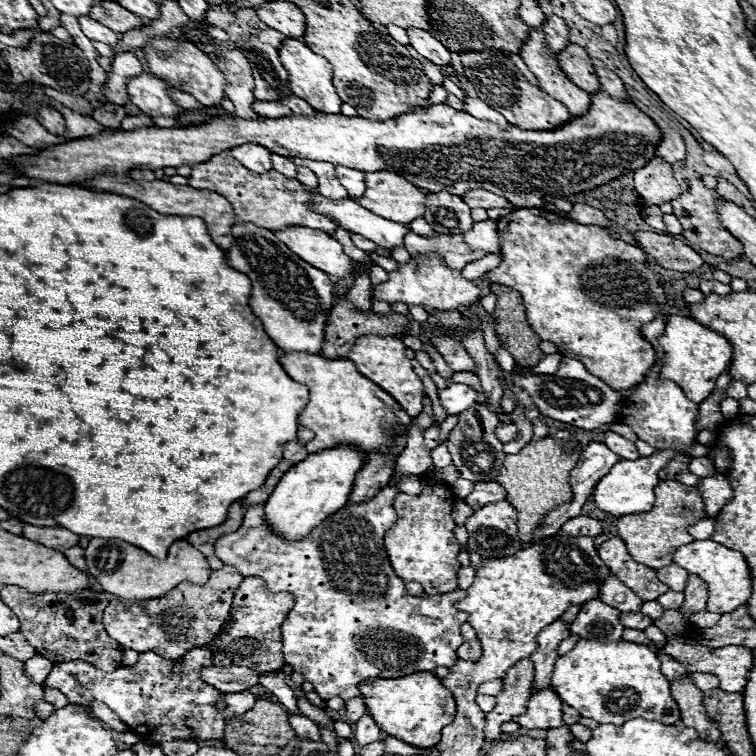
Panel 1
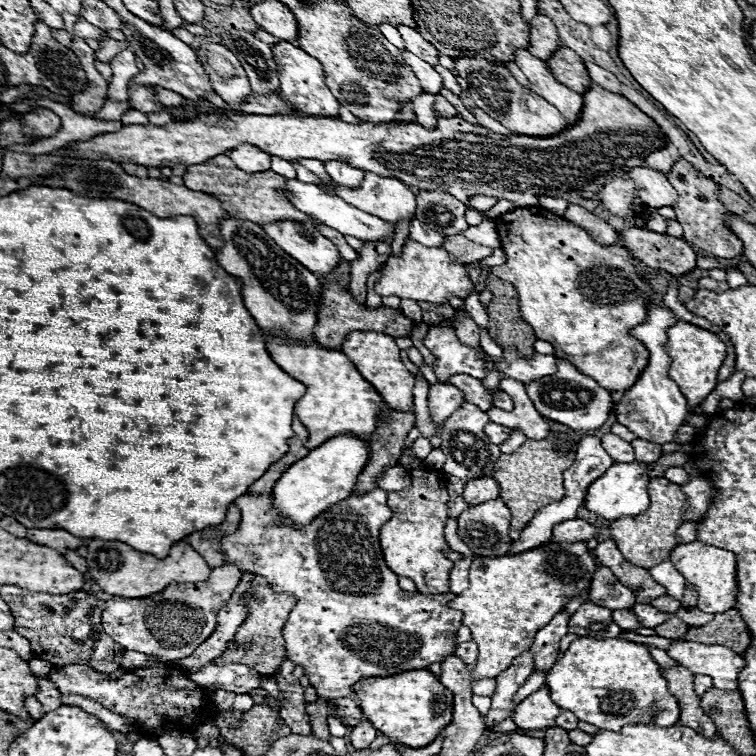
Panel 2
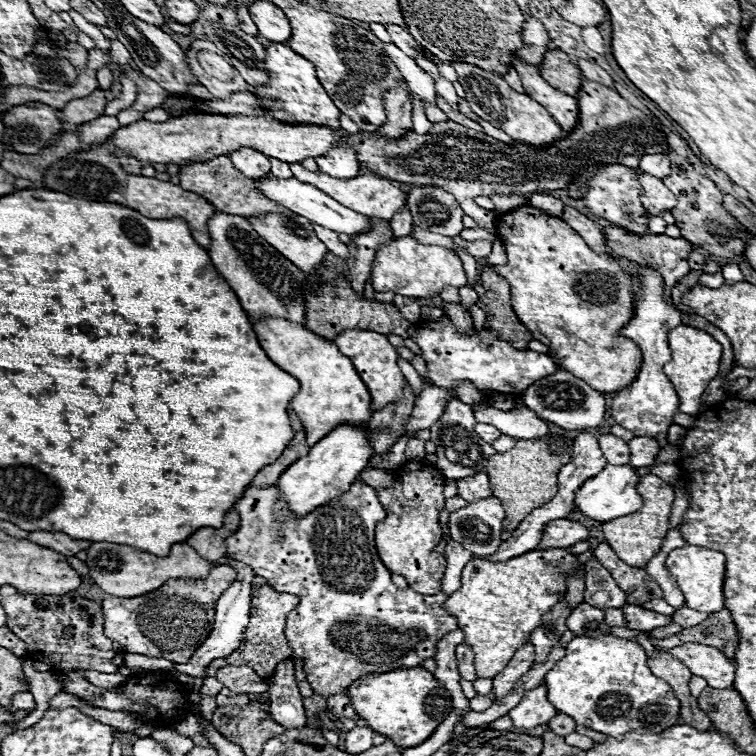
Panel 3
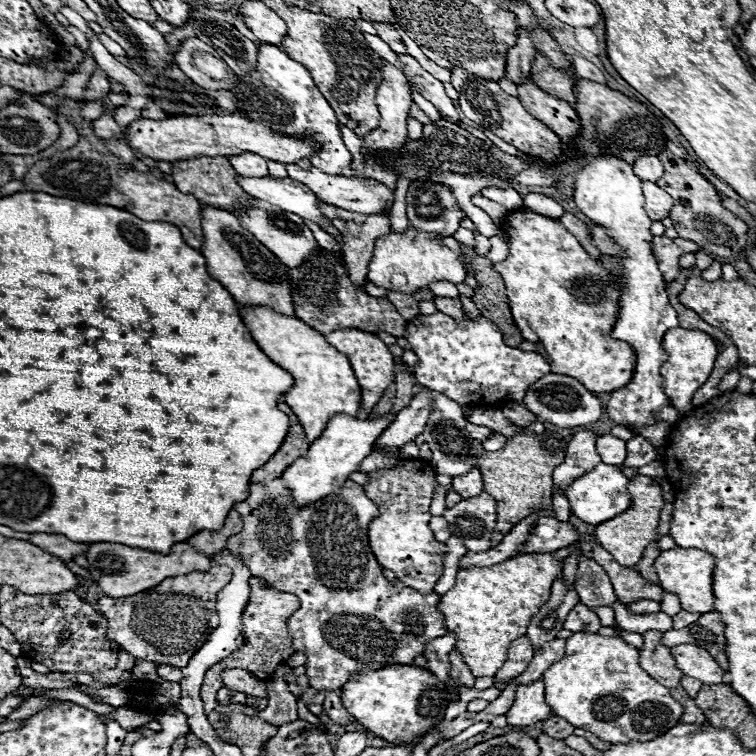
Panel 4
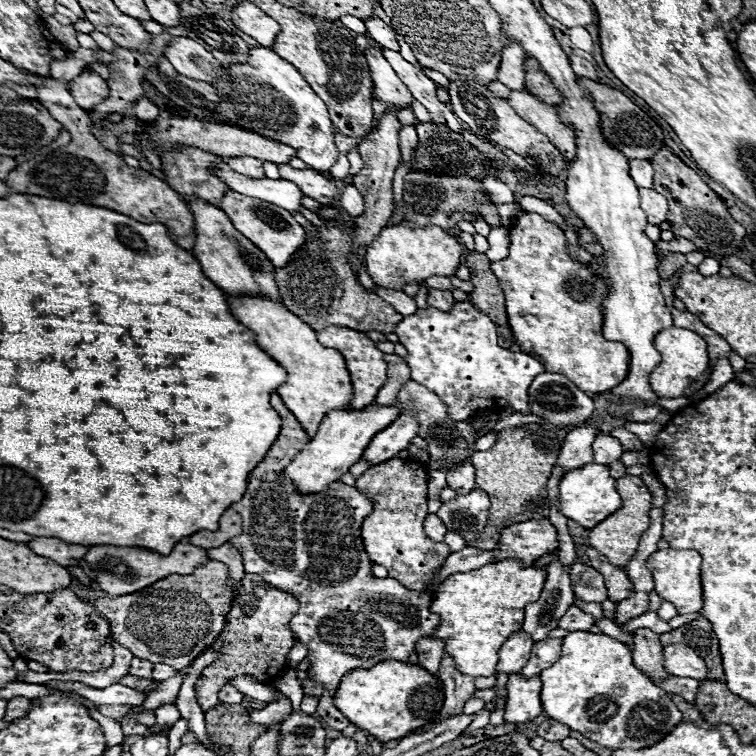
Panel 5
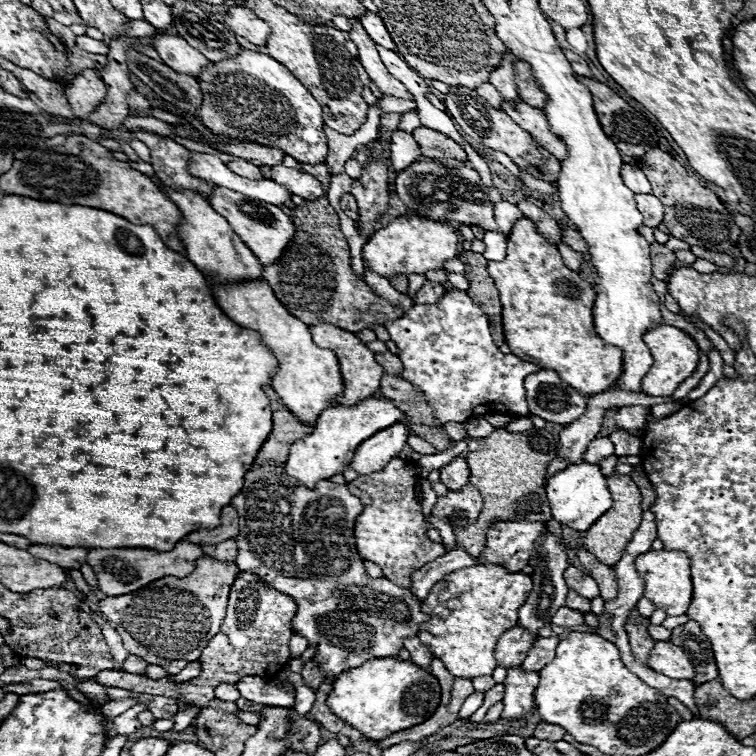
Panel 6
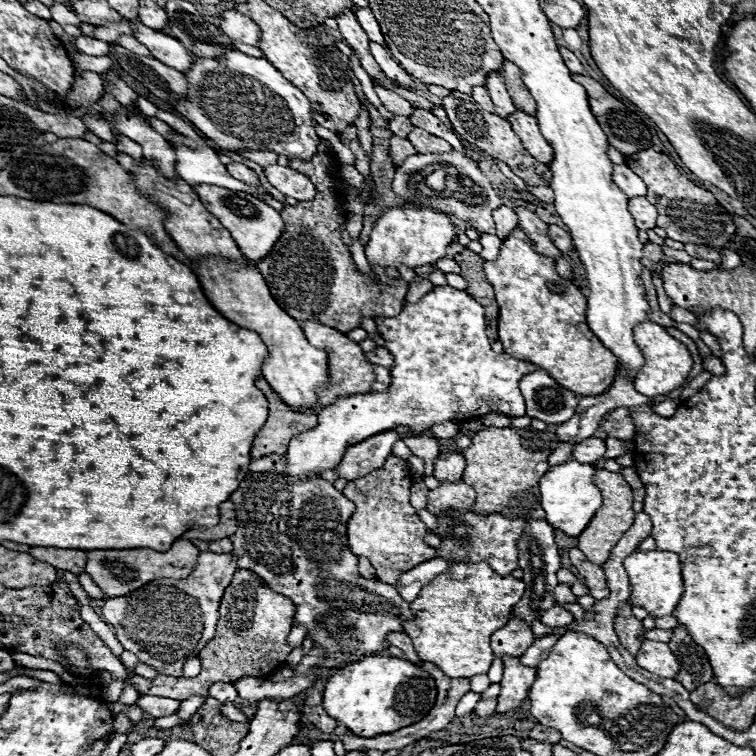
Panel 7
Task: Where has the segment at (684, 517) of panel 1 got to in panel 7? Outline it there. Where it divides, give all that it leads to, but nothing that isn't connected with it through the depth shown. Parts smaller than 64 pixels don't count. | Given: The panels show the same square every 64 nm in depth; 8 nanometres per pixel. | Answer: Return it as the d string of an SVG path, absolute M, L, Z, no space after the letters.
M598 470L596 472L596 484L600 484L600 488L604 492L604 508L600 508L600 512L596 512L596 516L592 518L588 528L578 536L578 548L590 560L594 560L596 564L602 566L606 560L610 560L610 552L618 544L618 540L624 536L624 532L634 524L636 512L632 510L632 504L634 504L632 488L622 478L622 474L608 472L608 470Z

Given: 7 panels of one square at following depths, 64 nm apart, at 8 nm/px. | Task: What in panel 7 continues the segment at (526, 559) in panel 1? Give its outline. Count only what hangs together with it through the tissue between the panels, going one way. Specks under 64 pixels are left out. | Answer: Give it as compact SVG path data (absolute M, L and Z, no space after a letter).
M462 562L446 574L436 576L424 592L412 602L416 620L404 624L422 662L434 662L446 676L470 678L488 674L494 660L490 648L492 632L504 628L514 606L524 596L526 584L522 578L500 576L486 562Z

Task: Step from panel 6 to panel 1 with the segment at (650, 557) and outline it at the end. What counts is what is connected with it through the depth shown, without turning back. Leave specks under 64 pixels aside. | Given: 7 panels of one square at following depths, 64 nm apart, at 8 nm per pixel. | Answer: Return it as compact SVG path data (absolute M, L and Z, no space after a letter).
M694 540L692 544L682 546L674 554L674 562L686 568L690 574L704 578L704 582L710 586L710 598L708 598L710 612L718 612L718 614L732 612L744 606L752 596L752 572L748 572L750 566L744 560L744 556L714 540Z

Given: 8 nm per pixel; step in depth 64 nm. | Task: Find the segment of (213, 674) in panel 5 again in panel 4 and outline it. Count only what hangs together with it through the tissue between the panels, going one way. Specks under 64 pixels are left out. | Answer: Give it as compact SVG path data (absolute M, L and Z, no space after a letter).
M256 576L250 578L250 600L246 604L244 622L242 622L244 624L242 632L246 636L246 642L244 642L242 648L238 648L236 652L232 652L228 658L224 658L224 660L220 660L220 662L216 662L216 664L212 664L208 668L204 684L202 684L202 690L200 690L206 714L212 712L218 706L216 694L224 686L224 682L220 680L220 672L224 672L228 668L244 668L244 670L252 672L254 676L258 676L262 680L270 680L272 674L274 674L274 670L280 664L284 664L290 654L294 654L288 630L286 630L286 620L288 620L288 616L292 616L292 612L296 608L300 608L300 600L294 594L276 592L274 588L270 588L266 584L266 580L256 578Z

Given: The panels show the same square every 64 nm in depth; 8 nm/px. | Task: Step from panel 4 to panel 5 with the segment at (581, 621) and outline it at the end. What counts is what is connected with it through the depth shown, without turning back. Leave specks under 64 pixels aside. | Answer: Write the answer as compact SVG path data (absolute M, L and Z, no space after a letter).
M570 606L568 612L564 614L564 618L560 618L560 628L568 630L568 632L576 632L576 628L584 628L584 630L592 630L594 628L594 618L586 612L582 612L578 606Z

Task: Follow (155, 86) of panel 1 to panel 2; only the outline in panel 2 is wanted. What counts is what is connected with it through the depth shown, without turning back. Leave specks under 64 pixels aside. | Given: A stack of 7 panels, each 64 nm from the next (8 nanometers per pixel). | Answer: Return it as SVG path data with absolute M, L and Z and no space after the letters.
M134 84L134 86L128 88L128 94L130 94L132 108L136 108L136 110L140 110L144 114L166 110L164 104L156 102L156 90L150 84Z

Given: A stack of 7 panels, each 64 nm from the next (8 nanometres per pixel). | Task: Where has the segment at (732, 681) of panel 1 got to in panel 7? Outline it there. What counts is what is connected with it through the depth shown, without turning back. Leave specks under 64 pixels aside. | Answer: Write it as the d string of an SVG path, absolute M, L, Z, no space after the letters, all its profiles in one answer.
M644 640L636 660L644 670L662 678L674 678L682 668L682 662L676 658L666 642Z

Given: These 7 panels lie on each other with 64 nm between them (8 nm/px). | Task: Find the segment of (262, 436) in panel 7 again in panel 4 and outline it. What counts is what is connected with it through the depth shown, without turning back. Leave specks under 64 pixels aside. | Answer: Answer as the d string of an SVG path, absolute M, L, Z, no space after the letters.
M280 402L280 410L288 414L290 418L290 436L284 440L284 444L280 446L280 450L276 452L276 456L264 464L262 468L258 468L254 474L252 474L252 482L268 482L268 480L276 480L282 476L282 472L294 462L298 460L300 456L304 456L308 452L308 442L306 442L306 436L304 436L304 430L298 422L298 418L294 416L294 412L284 404Z

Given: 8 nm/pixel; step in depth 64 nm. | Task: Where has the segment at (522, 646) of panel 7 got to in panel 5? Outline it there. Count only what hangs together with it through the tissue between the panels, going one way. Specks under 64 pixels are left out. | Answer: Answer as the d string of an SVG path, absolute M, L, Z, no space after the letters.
M516 632L514 636L510 636L500 648L500 662L498 662L496 672L518 674L528 662L532 646L534 646L534 640L526 632Z

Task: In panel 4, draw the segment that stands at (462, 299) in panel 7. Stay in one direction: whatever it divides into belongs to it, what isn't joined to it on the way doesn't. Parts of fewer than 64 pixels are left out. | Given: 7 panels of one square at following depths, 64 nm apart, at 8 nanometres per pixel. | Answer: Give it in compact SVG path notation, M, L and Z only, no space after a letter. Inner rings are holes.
M442 312L418 316L406 324L404 338L412 344L420 364L414 370L418 384L456 400L464 412L474 406L496 406L500 402L522 404L526 388L550 374L550 364L542 354L524 352L504 344L502 334L486 318L458 322ZM386 414L374 420L336 416L336 420L332 420L332 424L328 424L328 428L310 444L310 450L300 456L300 460L296 460L292 466L288 466L282 474L282 480L286 482L294 504L298 508L304 508L312 502L326 498L328 494L338 492L348 482L348 476L358 470L360 462L372 454L372 444L386 430L392 418L394 414Z

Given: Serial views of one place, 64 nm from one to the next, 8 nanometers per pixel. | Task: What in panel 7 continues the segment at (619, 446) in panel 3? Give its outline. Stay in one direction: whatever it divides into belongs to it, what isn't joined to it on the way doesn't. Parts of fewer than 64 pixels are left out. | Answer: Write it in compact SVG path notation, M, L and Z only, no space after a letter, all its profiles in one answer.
M588 438L588 440L580 442L572 450L572 456L578 462L594 464L594 462L598 462L604 456L604 452L606 452L606 440L602 440L602 438Z

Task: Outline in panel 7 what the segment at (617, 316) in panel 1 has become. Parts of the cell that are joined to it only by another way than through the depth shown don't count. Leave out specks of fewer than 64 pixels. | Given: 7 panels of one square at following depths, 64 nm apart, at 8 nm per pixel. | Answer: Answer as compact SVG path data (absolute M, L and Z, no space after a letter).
M514 228L512 234L504 240L498 260L484 262L484 272L488 276L488 282L494 286L496 300L500 306L498 336L500 342L504 344L506 354L528 360L538 368L548 370L552 378L558 380L558 384L564 384L564 388L570 388L572 392L582 396L596 396L604 392L608 386L612 386L618 374L618 358L612 354L612 350L604 348L604 344L588 328L586 322L588 298L584 296L580 284L576 284L570 278L562 278L556 272L556 258L538 254L534 250L532 240L520 228Z

